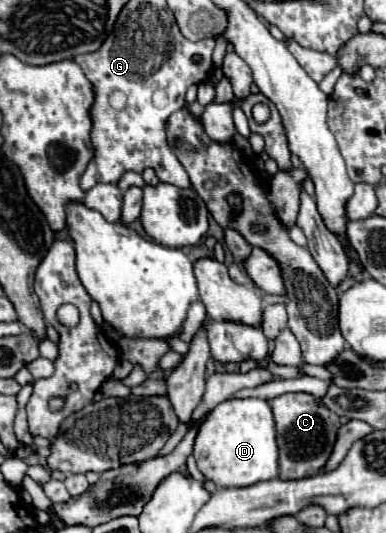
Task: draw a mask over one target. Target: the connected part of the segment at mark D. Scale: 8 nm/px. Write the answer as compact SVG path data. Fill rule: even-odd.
M257 397L227 399L219 403L199 425L193 445L193 457L199 471L215 481L217 487L249 487L257 481L277 479L277 455L279 449L271 407Z

